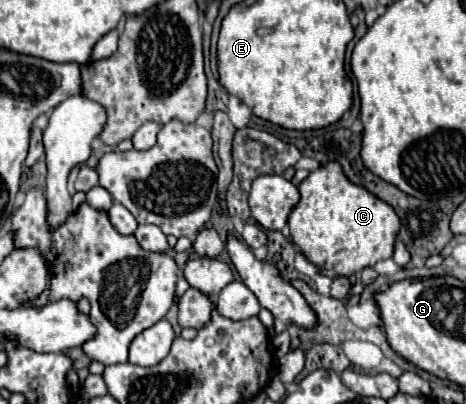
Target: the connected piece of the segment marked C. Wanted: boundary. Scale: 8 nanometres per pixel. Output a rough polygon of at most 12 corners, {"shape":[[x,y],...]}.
{"shape":[[340,163],[298,185],[290,237],[320,275],[392,257],[398,215]]}

